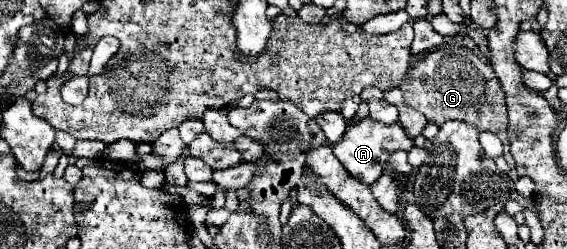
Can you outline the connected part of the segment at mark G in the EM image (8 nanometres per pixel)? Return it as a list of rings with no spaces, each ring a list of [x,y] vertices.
[[[439,47],[417,57],[399,85],[403,91],[403,103],[421,111],[427,121],[443,125],[447,119],[459,119],[471,123],[477,131],[491,131],[503,141],[503,157],[511,169],[515,161],[509,153],[507,137],[507,107],[505,91],[495,77],[491,65],[467,47]]]

